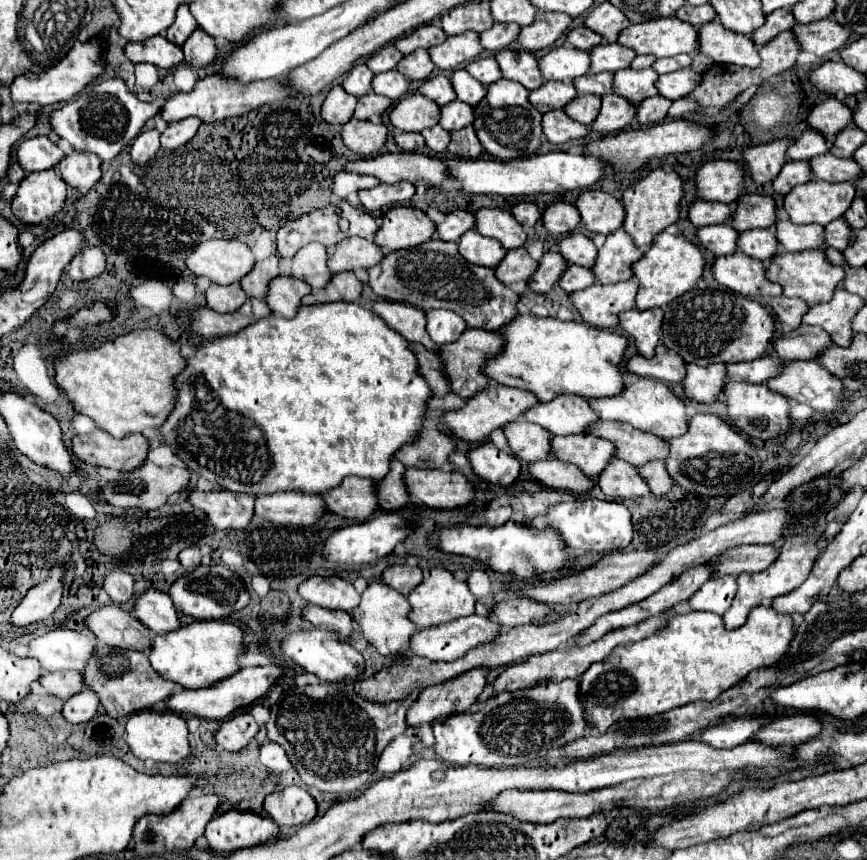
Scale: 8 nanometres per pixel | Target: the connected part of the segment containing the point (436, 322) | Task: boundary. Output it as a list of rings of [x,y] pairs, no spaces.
[[[445,309],[427,311],[427,333],[439,345],[457,341],[465,329],[467,329],[465,321],[453,311]]]

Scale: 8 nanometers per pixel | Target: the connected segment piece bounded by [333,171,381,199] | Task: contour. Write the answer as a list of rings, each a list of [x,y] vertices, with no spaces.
[[[337,173],[335,177],[335,187],[333,187],[333,193],[341,199],[347,199],[349,193],[353,191],[361,191],[361,189],[371,189],[375,187],[377,183],[381,183],[377,177],[371,177],[371,175],[359,175],[359,173]]]

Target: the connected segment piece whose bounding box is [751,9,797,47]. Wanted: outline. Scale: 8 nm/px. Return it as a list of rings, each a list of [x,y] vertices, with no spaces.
[[[777,9],[777,11],[773,11],[773,13],[767,15],[765,25],[761,29],[757,29],[757,33],[753,33],[751,39],[755,41],[757,47],[763,47],[771,39],[775,39],[779,33],[789,31],[795,25],[797,25],[797,21],[795,21],[795,17],[793,17],[793,13],[789,9]]]

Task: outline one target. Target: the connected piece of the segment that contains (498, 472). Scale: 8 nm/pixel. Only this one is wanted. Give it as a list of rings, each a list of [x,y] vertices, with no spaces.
[[[485,443],[485,445],[469,451],[469,461],[473,465],[473,471],[481,479],[485,479],[493,485],[509,487],[519,479],[519,473],[521,473],[519,459],[499,451],[493,443]]]

